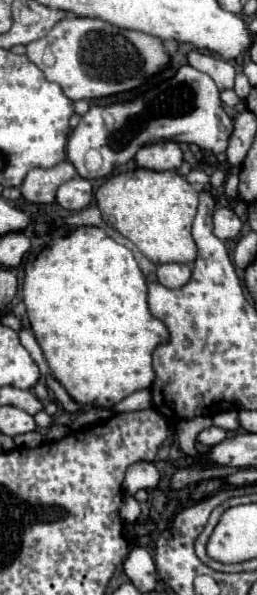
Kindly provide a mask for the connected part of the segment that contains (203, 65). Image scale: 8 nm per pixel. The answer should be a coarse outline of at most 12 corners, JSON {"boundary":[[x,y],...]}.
{"boundary":[[196,51],[188,55],[194,69],[212,77],[218,89],[234,89],[234,67]]}

